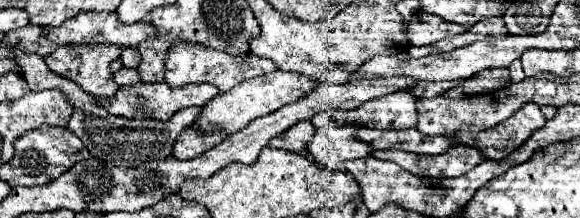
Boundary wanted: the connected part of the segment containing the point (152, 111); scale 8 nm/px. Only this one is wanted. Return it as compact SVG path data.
M139 81L137 85L119 87L111 99L109 97L95 97L95 103L99 107L105 107L111 115L119 115L119 117L127 117L127 119L169 121L177 111L181 111L185 107L203 107L217 93L219 93L219 89L215 89L215 85L207 85L207 83L187 85L183 89L171 89L167 83L143 83L143 81Z

